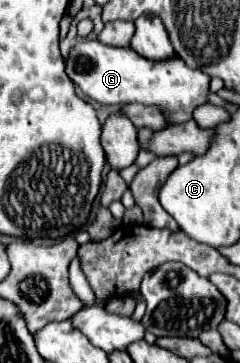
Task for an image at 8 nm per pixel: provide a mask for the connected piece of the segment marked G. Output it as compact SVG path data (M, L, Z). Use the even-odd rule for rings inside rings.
M81 41L73 47L67 61L67 75L81 91L103 103L141 103L157 105L165 115L167 125L185 123L197 105L203 105L209 95L209 77L199 69L191 69L179 57L163 61L149 61L135 53L131 47L109 47L99 41Z

